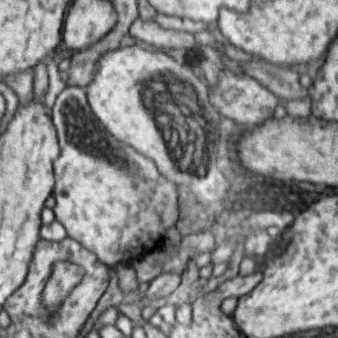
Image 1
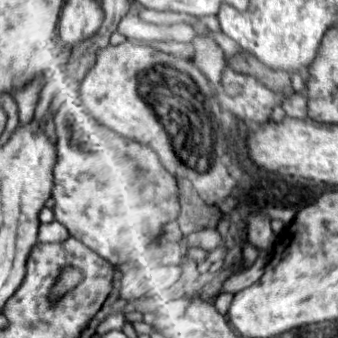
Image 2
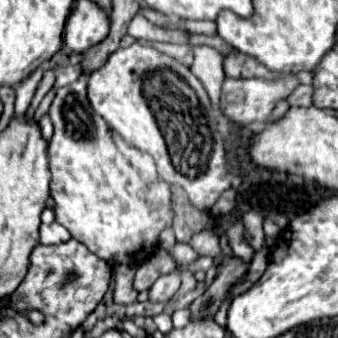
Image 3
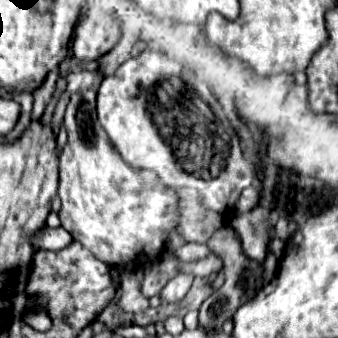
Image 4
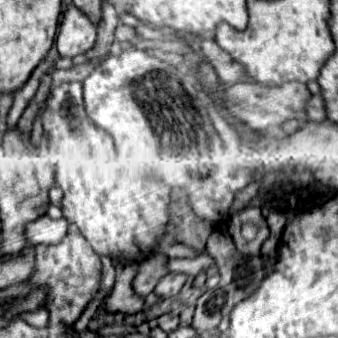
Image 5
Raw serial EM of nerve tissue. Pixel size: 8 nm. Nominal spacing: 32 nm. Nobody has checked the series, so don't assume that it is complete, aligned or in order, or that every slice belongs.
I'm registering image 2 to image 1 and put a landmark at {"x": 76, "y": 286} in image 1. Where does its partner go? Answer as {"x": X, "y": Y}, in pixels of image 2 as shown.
{"x": 80, "y": 289}

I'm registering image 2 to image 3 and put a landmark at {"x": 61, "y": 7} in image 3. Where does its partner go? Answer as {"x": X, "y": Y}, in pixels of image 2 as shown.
{"x": 55, "y": 0}

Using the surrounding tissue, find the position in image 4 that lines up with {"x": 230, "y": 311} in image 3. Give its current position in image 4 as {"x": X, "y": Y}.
{"x": 237, "y": 317}

